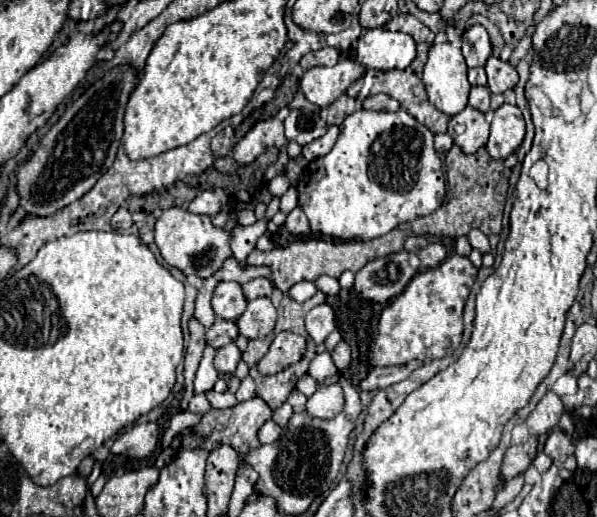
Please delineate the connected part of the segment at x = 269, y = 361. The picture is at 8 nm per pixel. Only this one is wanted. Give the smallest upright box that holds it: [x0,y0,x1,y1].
[259,332,305,374]

